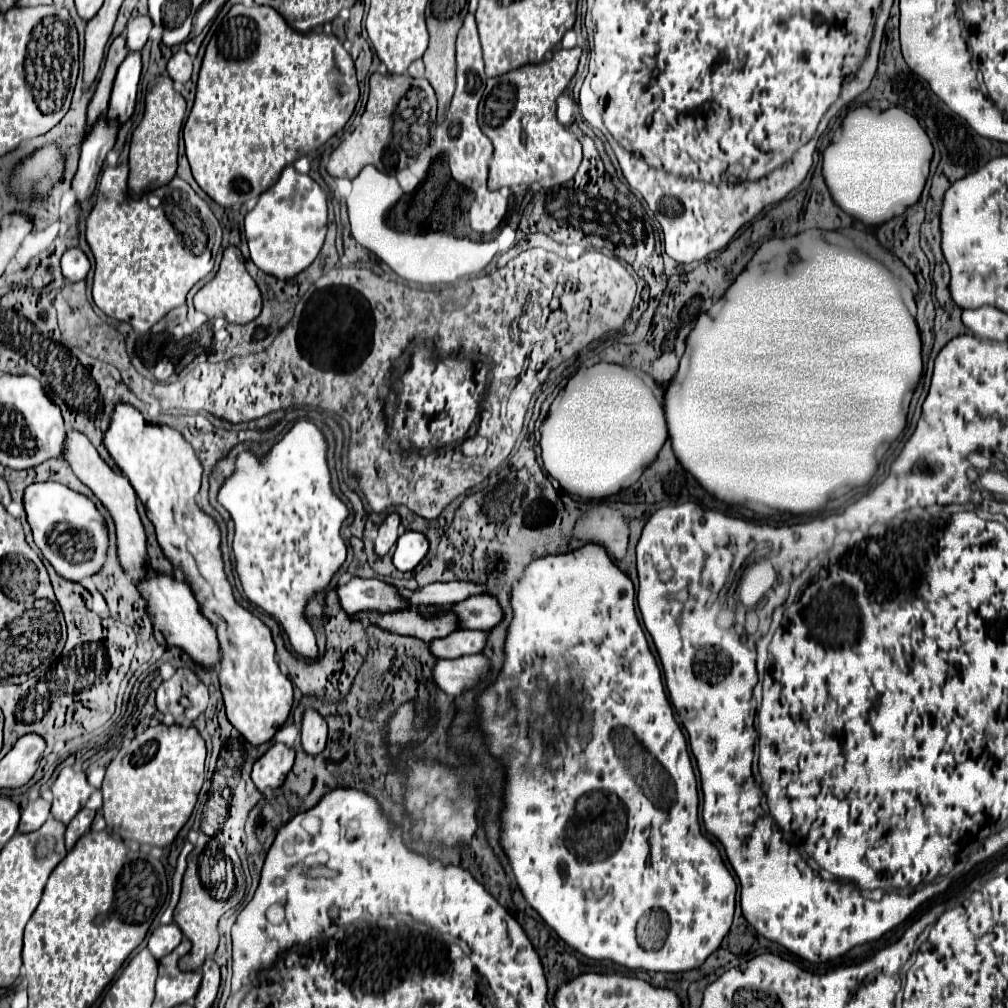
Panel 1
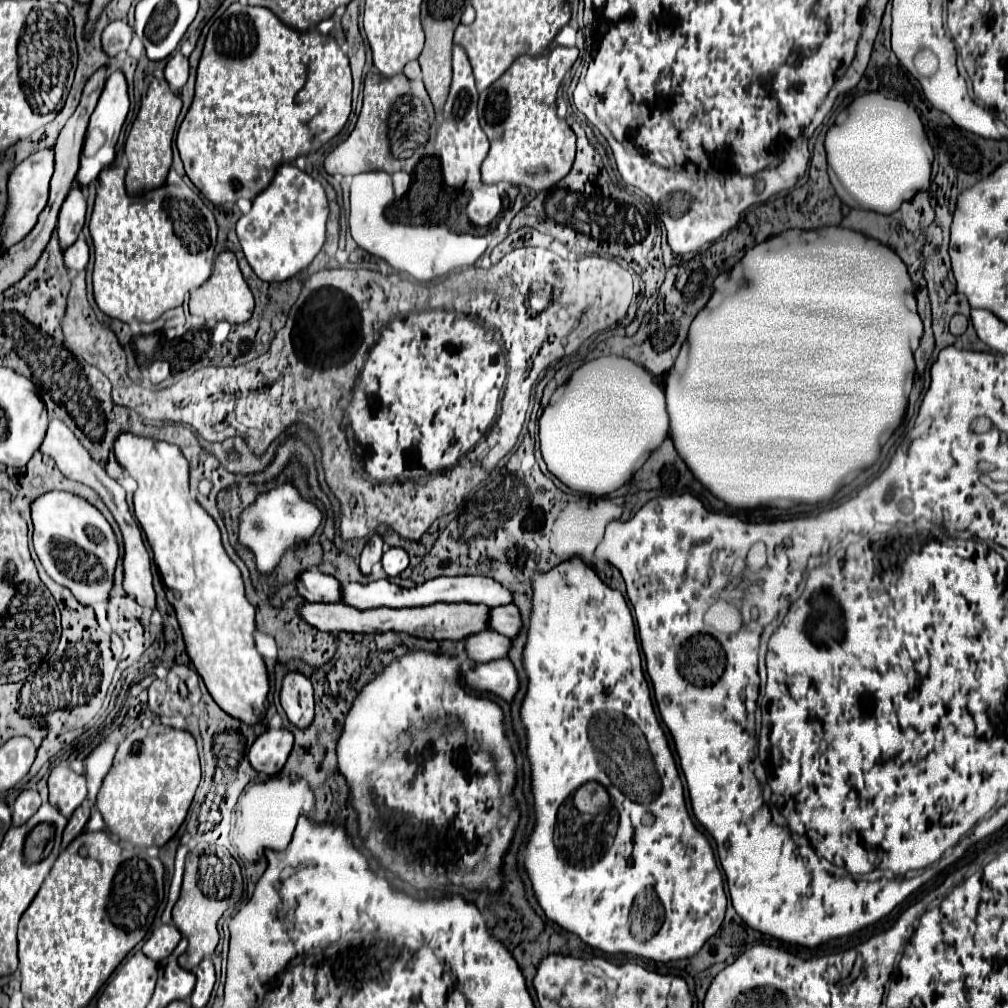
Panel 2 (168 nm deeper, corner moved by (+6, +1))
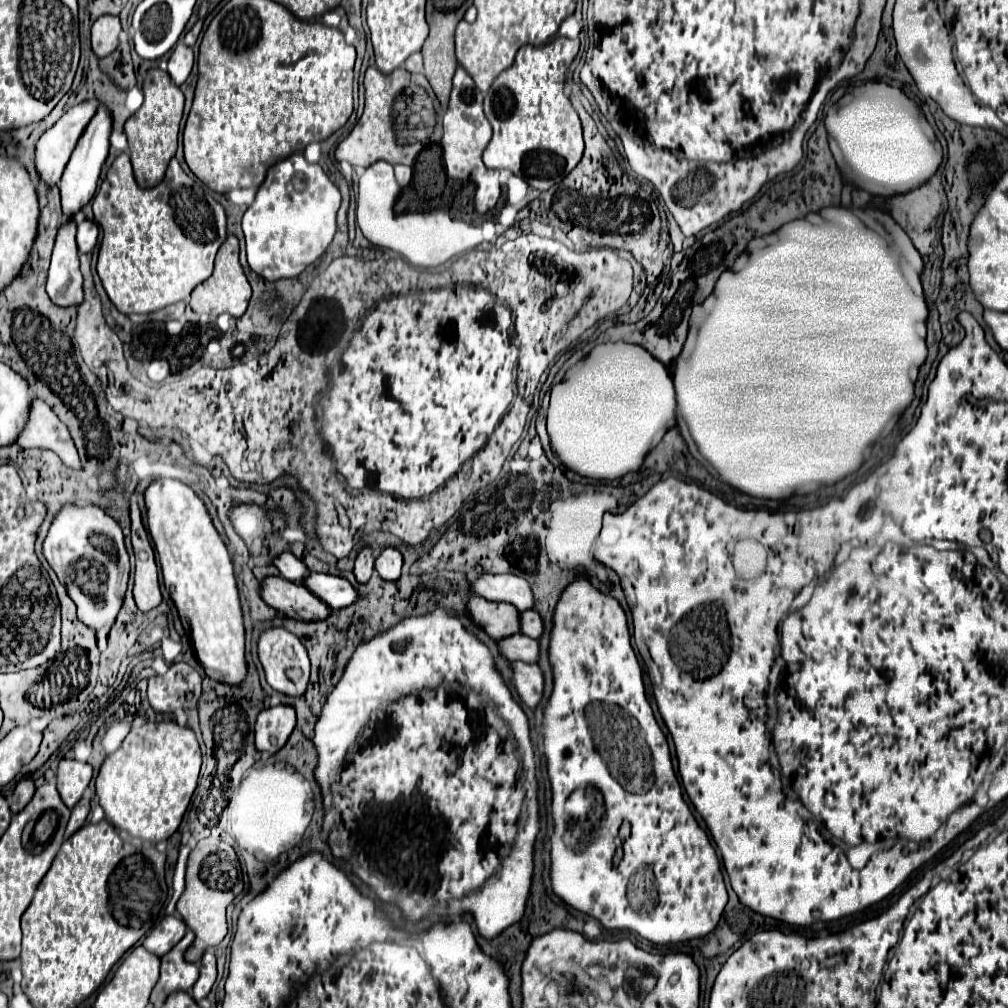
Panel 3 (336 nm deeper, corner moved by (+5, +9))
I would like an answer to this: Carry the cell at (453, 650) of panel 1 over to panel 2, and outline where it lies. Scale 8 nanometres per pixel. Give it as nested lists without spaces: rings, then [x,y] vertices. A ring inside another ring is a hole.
[[[484,631],[484,633],[472,635],[464,643],[466,643],[468,657],[478,661],[478,663],[508,657],[508,651],[510,651],[510,645],[512,645],[512,641],[508,637],[504,637],[496,631]]]

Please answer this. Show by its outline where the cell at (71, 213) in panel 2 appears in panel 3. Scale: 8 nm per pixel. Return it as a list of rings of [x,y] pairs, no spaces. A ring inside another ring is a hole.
[[[67,219],[55,237],[47,293],[55,305],[79,305],[83,301],[83,277],[79,271],[79,255],[77,255],[77,219]]]

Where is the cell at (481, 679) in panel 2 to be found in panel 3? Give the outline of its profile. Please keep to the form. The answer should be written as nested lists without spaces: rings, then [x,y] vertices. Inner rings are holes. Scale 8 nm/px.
[[[515,661],[511,663],[511,679],[513,687],[519,693],[521,701],[531,709],[541,701],[543,695],[543,673],[537,665]]]

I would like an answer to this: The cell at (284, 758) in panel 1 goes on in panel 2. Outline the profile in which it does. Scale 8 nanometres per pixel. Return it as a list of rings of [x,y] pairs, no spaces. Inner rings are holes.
[[[288,729],[264,731],[262,735],[256,737],[248,753],[252,767],[264,775],[276,775],[284,767],[292,751],[292,741],[294,737]]]

